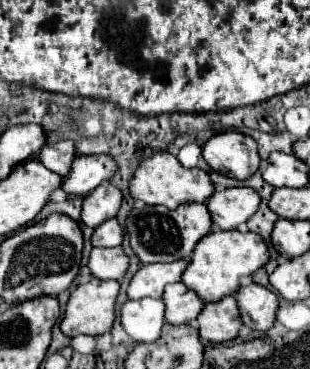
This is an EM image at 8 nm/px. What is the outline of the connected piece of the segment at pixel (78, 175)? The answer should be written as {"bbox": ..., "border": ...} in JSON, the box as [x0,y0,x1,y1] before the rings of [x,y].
{"bbox":[62,156,118,196],"border":[[[78,156],[62,188],[68,194],[86,196],[102,182],[108,182],[116,170],[118,170],[118,164],[112,156]]]}

